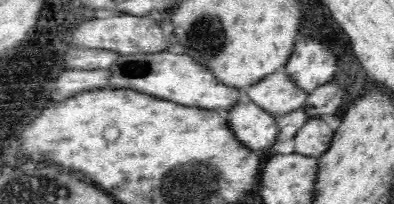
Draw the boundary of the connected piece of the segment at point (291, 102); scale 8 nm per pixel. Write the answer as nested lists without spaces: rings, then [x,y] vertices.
[[[285,71],[266,76],[262,82],[250,87],[248,98],[274,119],[286,116],[304,106],[307,95],[289,82]]]

